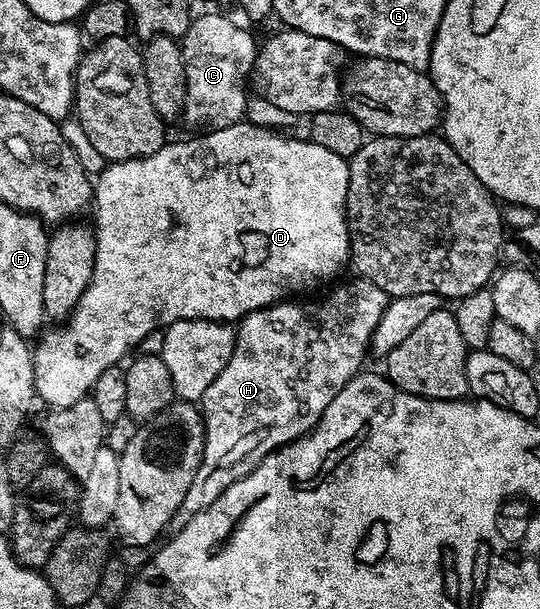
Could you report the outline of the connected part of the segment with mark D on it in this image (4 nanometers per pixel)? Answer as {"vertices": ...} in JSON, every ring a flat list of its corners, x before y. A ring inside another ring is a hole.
{"vertices":[[243,120,220,131,190,136,194,138,188,138,185,142,169,141,162,148,158,148,158,152,145,158,131,158,125,162,110,162,105,165,104,170,98,175,100,230,98,229,98,253,94,260,92,279,86,292,82,292,82,300,78,300,72,315,63,324,57,325,60,326,57,330,45,329,39,335,32,351,36,397,40,402,44,401,48,405,46,407,52,410,60,410,89,397,98,376,102,376,106,368,120,366,133,353,131,350,143,338,150,337,155,330,160,332,178,320,195,318,205,318,211,322,239,323,240,319,245,318,250,312,274,306,278,302,285,301,289,296,296,296,292,294,300,294,303,290,308,290,311,286,334,277,343,266,346,266,350,258,346,212,349,159,334,155,329,149,322,148,321,144,311,140,303,138,303,142,300,138,287,138,286,135,288,134,277,132,275,129,258,127],[199,182,201,182,200,194,192,190,192,186,198,185],[199,198,200,207,196,210,196,201]]}

